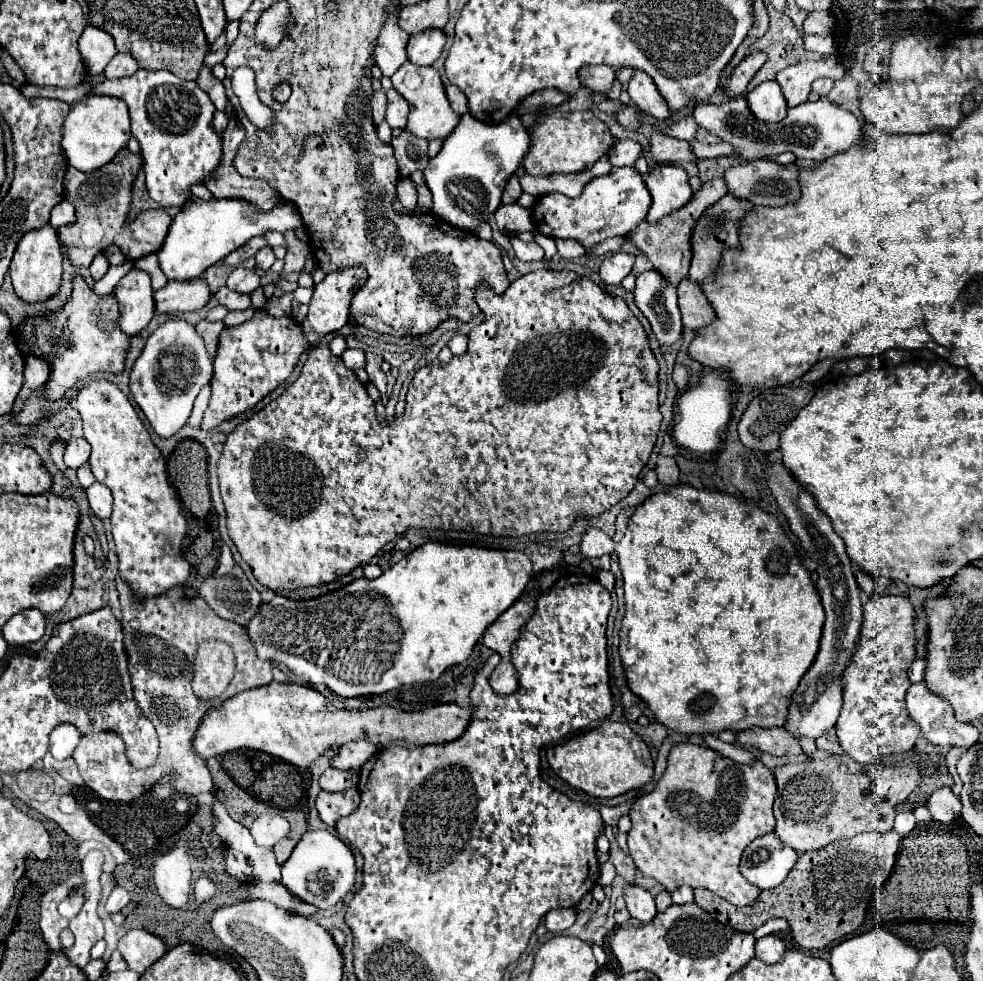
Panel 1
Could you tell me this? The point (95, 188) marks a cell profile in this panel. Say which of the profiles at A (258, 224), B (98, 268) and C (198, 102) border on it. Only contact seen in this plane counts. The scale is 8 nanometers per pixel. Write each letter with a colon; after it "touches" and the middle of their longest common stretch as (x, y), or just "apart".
A: touches (164, 237)
B: touches (94, 258)
C: touches (143, 160)

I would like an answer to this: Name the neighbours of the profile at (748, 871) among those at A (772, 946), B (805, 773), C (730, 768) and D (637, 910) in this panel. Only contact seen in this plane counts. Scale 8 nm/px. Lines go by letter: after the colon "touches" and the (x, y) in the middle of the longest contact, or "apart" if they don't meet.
A: apart
B: touches (784, 841)
C: touches (742, 855)
D: apart

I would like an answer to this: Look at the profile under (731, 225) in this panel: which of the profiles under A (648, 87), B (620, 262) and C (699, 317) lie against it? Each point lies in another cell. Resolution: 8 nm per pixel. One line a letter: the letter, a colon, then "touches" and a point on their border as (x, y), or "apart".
A: apart
B: apart
C: touches (692, 280)

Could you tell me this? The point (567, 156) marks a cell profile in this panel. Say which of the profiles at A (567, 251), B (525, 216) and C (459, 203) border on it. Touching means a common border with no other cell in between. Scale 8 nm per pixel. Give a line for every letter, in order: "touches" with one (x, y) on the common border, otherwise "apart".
A: apart
B: apart
C: touches (527, 150)

